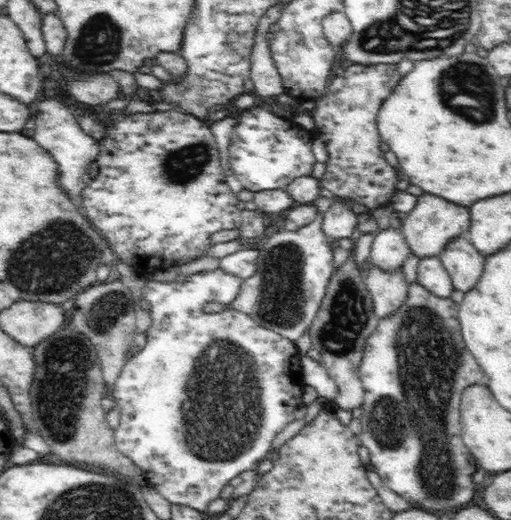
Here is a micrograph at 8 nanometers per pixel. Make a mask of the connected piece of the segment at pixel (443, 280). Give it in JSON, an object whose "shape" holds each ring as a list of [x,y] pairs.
{"shape":[[[438,255],[420,259],[417,265],[416,282],[432,291],[437,297],[445,297],[445,299],[454,291],[450,274]]]}

